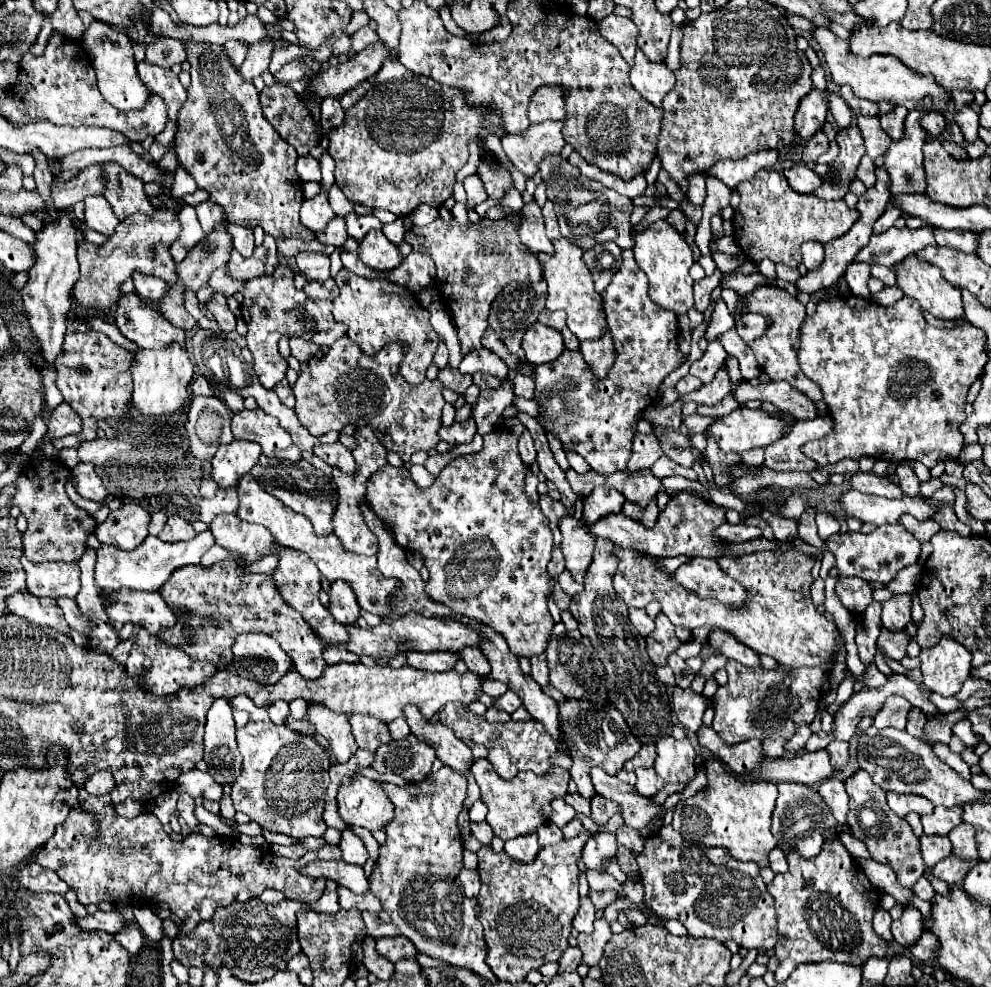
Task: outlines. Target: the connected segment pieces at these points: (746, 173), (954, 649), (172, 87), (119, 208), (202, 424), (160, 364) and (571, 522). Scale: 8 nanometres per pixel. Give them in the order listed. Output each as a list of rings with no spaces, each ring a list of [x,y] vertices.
[[[760,151],[760,153],[750,153],[746,159],[740,161],[720,161],[708,175],[718,177],[724,181],[728,187],[736,187],[742,181],[748,181],[756,175],[760,169],[774,169],[774,167],[789,169],[797,165],[792,160],[779,160],[776,151]]]
[[[944,635],[934,647],[920,651],[920,669],[926,687],[944,697],[956,695],[970,677],[970,659],[972,653],[964,645]]]
[[[144,61],[138,63],[138,75],[150,93],[160,95],[164,99],[164,103],[168,105],[168,119],[174,121],[182,101],[186,99],[186,89],[178,81],[178,77],[170,69],[152,67]]]
[[[104,163],[104,177],[108,179],[104,197],[112,205],[118,219],[126,219],[128,215],[140,211],[140,213],[152,213],[152,203],[148,201],[148,195],[144,193],[144,183],[124,171],[116,163]]]
[[[200,395],[192,397],[184,429],[190,451],[202,465],[212,461],[212,455],[222,443],[230,443],[234,439],[228,423],[230,411],[222,399]]]
[[[168,347],[164,351],[140,351],[136,363],[132,365],[134,379],[134,407],[144,419],[156,419],[162,415],[172,415],[184,409],[188,403],[188,385],[194,379],[194,365],[182,347]]]
[[[562,517],[558,521],[558,529],[562,533],[562,555],[566,569],[572,573],[576,581],[584,581],[586,569],[592,561],[592,551],[594,551],[594,537],[588,535],[578,523],[576,517]]]

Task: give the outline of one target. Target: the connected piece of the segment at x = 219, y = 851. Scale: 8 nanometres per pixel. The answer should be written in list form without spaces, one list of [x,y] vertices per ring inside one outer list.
[[[80,789],[80,807],[90,813],[98,813],[98,825],[94,827],[88,821],[88,815],[82,809],[72,811],[68,819],[56,827],[56,833],[44,847],[36,853],[36,861],[52,869],[64,879],[70,887],[76,889],[78,901],[82,905],[90,903],[100,903],[100,901],[110,901],[114,905],[156,905],[156,903],[166,903],[170,911],[180,919],[178,931],[180,935],[186,935],[196,927],[196,923],[204,919],[212,919],[214,911],[218,907],[226,907],[234,901],[250,901],[258,897],[264,889],[276,889],[282,891],[288,899],[304,901],[304,903],[314,903],[320,899],[324,893],[326,879],[312,879],[300,871],[300,867],[306,867],[314,859],[340,859],[340,847],[338,845],[324,845],[318,851],[306,853],[300,859],[286,859],[282,855],[276,855],[270,847],[252,847],[252,845],[242,845],[234,837],[224,837],[224,835],[214,835],[214,837],[204,837],[202,833],[190,833],[186,841],[176,843],[170,839],[170,835],[162,829],[162,823],[152,815],[144,813],[134,819],[124,819],[114,813],[114,805],[108,799],[108,795],[94,797],[86,791]]]

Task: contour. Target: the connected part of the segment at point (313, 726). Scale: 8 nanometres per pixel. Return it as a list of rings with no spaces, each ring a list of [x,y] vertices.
[[[310,707],[306,719],[310,721],[310,733],[320,733],[328,739],[332,755],[338,763],[346,763],[358,749],[346,715],[328,711],[326,707]]]

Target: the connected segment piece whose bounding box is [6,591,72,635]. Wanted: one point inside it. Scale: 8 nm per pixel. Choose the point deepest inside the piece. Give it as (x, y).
(40, 610)

